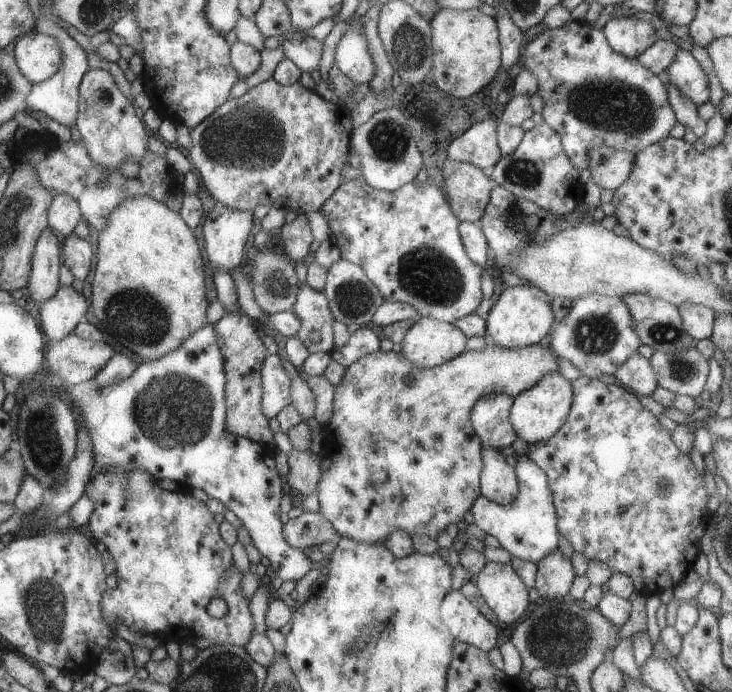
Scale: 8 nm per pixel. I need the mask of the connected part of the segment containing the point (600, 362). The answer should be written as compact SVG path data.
M589 294L577 299L573 299L569 311L565 317L553 329L550 335L550 347L553 352L571 362L582 376L591 379L598 379L601 376L614 374L621 364L624 364L632 354L637 352L637 348L642 344L640 337L634 330L632 317L628 307L620 297L611 297L597 294Z

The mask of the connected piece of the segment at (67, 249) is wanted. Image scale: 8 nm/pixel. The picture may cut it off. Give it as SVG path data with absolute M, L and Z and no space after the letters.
M78 235L68 236L61 246L61 255L64 256L64 263L75 278L84 281L90 268L92 268L92 256L94 256L93 244L87 239Z

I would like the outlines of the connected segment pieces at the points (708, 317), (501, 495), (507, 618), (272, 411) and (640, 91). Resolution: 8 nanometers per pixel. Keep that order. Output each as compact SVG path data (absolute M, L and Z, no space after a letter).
M684 301L677 307L682 317L682 328L685 333L688 333L696 342L703 338L711 338L716 312L700 303L688 301Z
M484 447L481 452L481 495L499 505L509 505L518 496L519 482L515 468L506 462L499 451L492 447Z
M486 563L474 580L484 600L498 616L501 627L520 620L530 606L529 588L509 563Z
M268 355L261 368L262 410L270 419L291 404L291 378L282 362L282 355Z
M570 19L560 28L546 29L523 46L520 59L524 69L537 78L537 95L542 98L544 121L558 133L566 156L580 172L590 166L590 149L606 145L636 155L647 146L668 137L671 128L676 124L677 116L659 76L648 70L637 57L628 58L617 53L608 44L603 29L596 28L596 25Z

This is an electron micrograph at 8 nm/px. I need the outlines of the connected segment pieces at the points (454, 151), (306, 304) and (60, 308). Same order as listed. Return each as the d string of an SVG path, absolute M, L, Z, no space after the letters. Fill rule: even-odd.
M494 116L481 122L471 121L471 127L450 144L448 156L455 161L473 164L483 171L493 168L502 158L497 126L498 119Z
M306 283L299 289L293 311L300 317L302 326L295 336L311 353L330 353L335 348L333 341L335 318L330 310L328 297ZM312 332L320 334L318 342L310 339Z
M63 285L57 293L41 304L40 322L50 342L61 341L73 332L88 310L84 294L72 285Z

